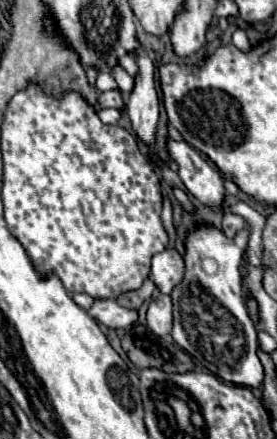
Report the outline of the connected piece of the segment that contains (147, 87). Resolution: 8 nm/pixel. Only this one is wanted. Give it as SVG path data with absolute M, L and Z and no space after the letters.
M143 47L131 55L139 65L139 77L135 79L135 89L129 95L129 103L127 103L131 129L141 143L153 147L157 135L157 121L159 121L159 101L153 81L155 67Z

